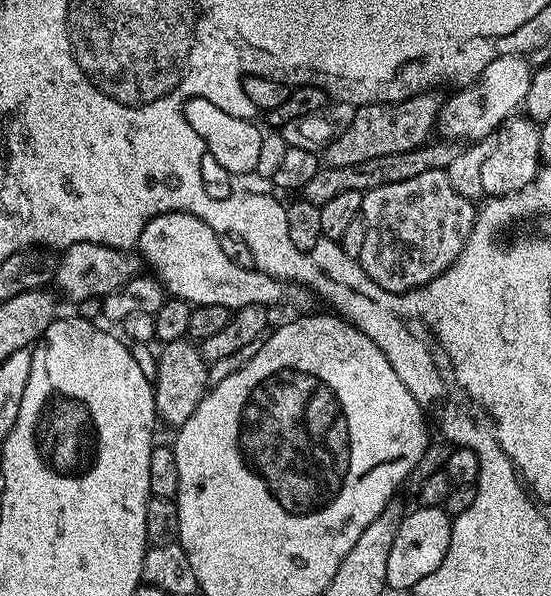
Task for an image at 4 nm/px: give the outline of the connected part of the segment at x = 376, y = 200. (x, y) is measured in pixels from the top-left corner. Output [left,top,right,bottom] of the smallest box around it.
[357,171,476,293]

